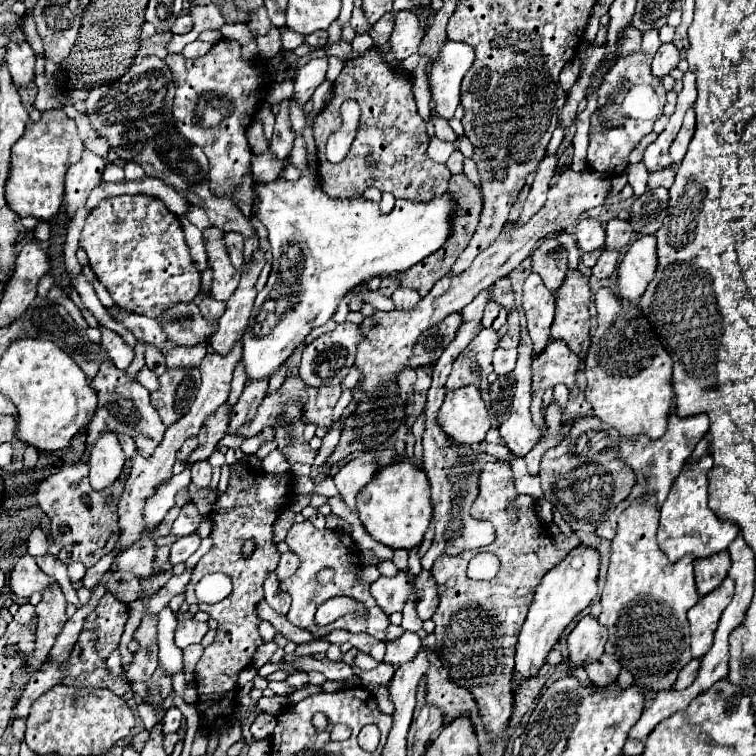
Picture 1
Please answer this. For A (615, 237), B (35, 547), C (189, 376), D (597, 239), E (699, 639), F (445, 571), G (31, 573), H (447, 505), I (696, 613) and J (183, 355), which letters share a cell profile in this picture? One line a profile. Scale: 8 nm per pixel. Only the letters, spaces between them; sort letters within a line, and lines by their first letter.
A
B
C
D
E I
F
G
H
J

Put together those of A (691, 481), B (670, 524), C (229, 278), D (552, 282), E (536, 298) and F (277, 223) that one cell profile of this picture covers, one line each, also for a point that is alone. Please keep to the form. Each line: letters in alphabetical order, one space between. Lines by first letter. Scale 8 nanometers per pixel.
A B
C
D
E
F

